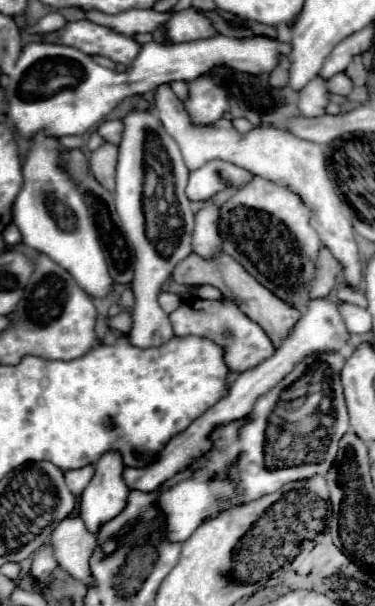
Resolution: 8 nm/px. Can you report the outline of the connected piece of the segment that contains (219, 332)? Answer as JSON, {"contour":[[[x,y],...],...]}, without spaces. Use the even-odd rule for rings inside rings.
{"contour":[[[193,298],[181,304],[171,316],[173,330],[177,336],[187,336],[187,334],[197,334],[197,336],[209,336],[211,340],[219,342],[225,348],[225,364],[229,366],[231,372],[245,372],[253,368],[253,364],[259,364],[265,360],[265,356],[273,354],[273,344],[269,336],[265,336],[263,328],[259,324],[253,324],[231,300],[223,302],[209,302],[201,298]]]}

